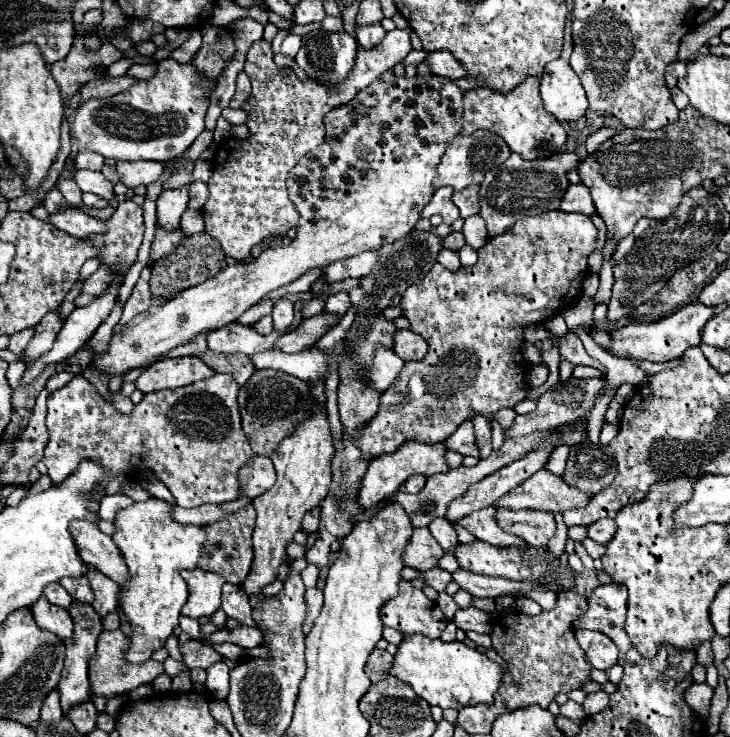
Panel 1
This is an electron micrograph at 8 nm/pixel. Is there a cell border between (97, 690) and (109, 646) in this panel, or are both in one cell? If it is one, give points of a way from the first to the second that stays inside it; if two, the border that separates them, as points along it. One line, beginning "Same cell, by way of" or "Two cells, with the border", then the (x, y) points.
Same cell, by way of (103, 668)

